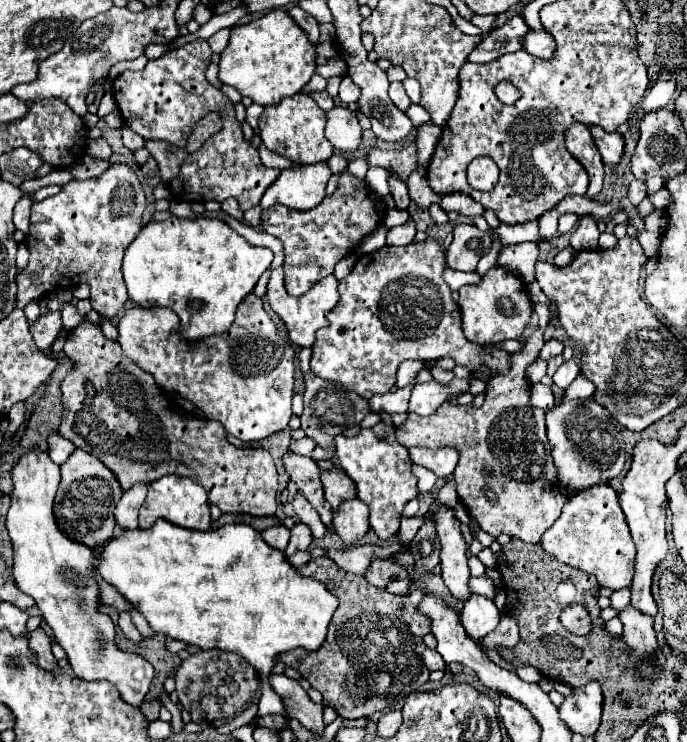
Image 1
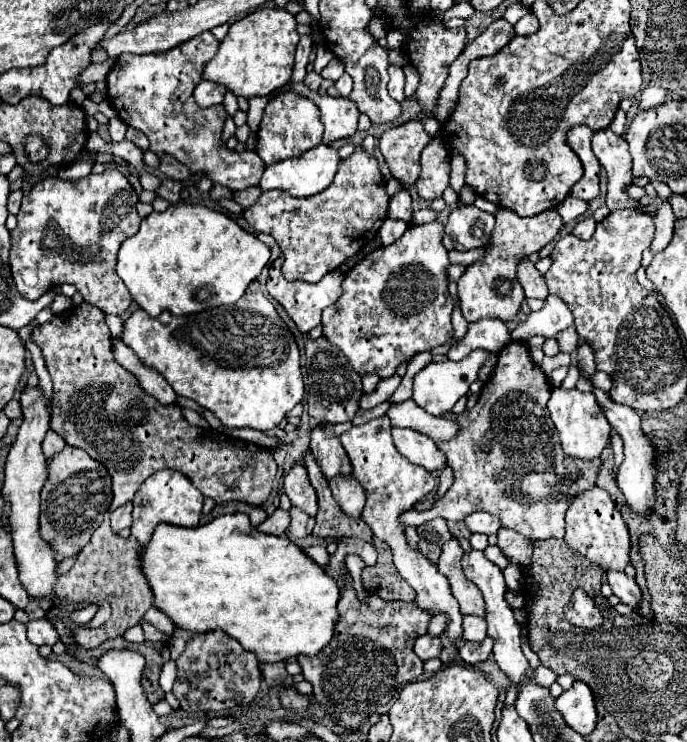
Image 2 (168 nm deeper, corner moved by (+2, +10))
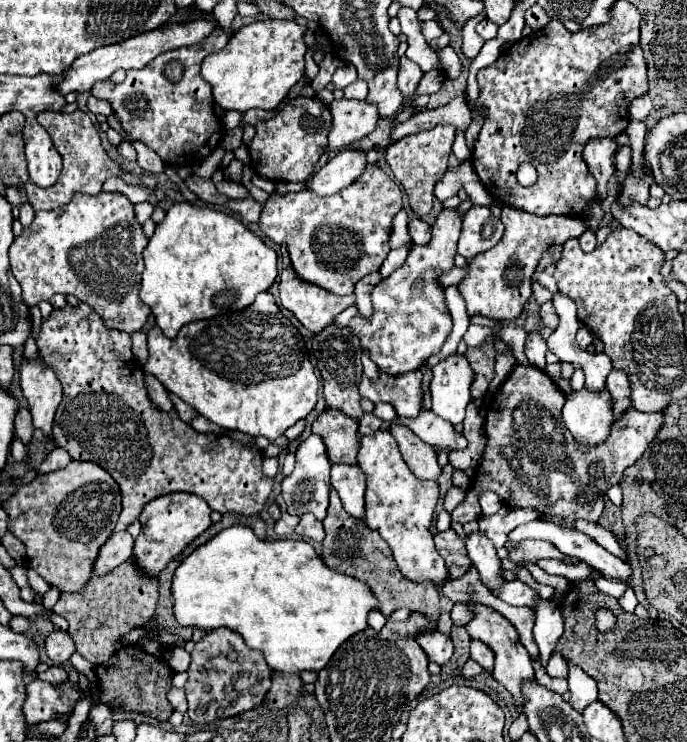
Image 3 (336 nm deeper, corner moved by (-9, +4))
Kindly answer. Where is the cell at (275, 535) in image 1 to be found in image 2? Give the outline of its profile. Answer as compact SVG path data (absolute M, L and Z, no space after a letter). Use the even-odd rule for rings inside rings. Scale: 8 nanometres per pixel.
M277 509L271 517L267 517L267 521L263 521L257 529L261 529L263 533L269 533L269 535L283 535L285 529L289 527L289 513L283 511L283 509Z

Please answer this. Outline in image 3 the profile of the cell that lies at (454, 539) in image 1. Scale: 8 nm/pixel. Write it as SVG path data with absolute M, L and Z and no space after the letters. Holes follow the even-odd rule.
M470 603L472 609L474 609L474 619L466 625L466 631L470 635L470 639L476 639L476 641L482 641L484 645L488 645L494 653L494 679L504 685L504 689L512 695L514 699L514 705L518 709L518 713L524 713L524 695L522 695L522 683L524 681L532 681L534 679L534 667L532 667L532 661L528 657L528 653L524 651L524 645L520 643L518 635L516 635L516 629L512 627L512 623L508 623L508 619L504 619L500 613L484 607L484 605L476 605L476 603Z

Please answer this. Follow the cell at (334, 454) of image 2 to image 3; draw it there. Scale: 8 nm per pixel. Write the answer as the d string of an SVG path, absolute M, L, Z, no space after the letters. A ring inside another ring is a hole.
M326 409L312 423L312 433L320 435L326 443L328 457L332 463L356 463L356 453L360 447L358 421L336 409Z

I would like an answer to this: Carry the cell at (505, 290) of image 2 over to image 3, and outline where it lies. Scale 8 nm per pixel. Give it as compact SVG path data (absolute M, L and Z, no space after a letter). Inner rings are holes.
M502 207L502 223L504 223L504 237L500 243L484 255L476 255L468 263L468 273L466 277L458 283L458 291L462 293L466 301L468 315L484 315L496 321L514 321L522 313L524 305L528 303L532 295L532 275L538 265L540 255L546 251L548 243L566 243L568 239L578 239L584 231L586 225L578 217L560 217L560 215L532 215L516 207Z

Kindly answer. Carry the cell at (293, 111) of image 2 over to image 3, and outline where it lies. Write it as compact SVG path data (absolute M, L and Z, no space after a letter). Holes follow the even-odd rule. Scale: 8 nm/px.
M318 97L292 99L272 119L256 123L256 135L248 147L254 173L270 181L304 181L328 147L330 127L330 109Z

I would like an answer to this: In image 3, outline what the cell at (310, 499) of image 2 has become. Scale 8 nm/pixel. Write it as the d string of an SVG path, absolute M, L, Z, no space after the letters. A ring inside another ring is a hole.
M310 435L306 437L298 449L296 449L296 467L292 471L292 475L288 475L282 481L282 497L288 505L288 513L290 515L304 515L304 513L312 513L316 515L316 519L324 521L326 517L326 509L328 509L328 497L330 497L330 459L326 453L326 445L322 441L322 437L318 435Z

